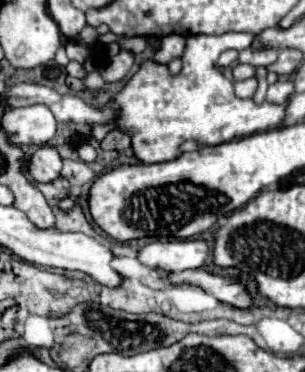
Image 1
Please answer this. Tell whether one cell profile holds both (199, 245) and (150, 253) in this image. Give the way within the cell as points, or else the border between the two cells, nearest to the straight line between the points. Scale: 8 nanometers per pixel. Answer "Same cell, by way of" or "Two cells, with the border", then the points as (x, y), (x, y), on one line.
Same cell, by way of (174, 249)

